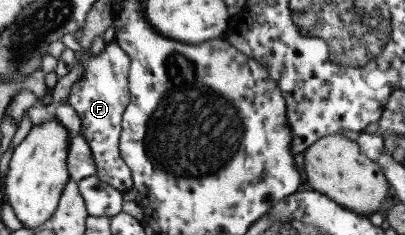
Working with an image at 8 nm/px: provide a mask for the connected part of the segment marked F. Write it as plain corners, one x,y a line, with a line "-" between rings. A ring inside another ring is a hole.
113,38
105,44
99,55
90,55
89,49
83,49
82,69
84,71
80,78
70,86
67,102
76,112
80,122
80,135
86,140
95,163
95,175
104,184
110,185
113,189
122,193
133,187
130,170
122,161
118,151
119,133
121,130
121,115
124,108
129,104
129,93
127,90
128,54
116,45

